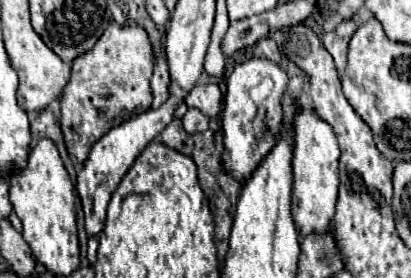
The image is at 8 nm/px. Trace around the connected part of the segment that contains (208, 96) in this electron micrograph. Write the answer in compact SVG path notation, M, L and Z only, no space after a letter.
M196 84L188 98L186 104L190 108L198 108L200 112L204 112L208 118L218 118L220 110L222 110L222 92L218 88L218 84Z

